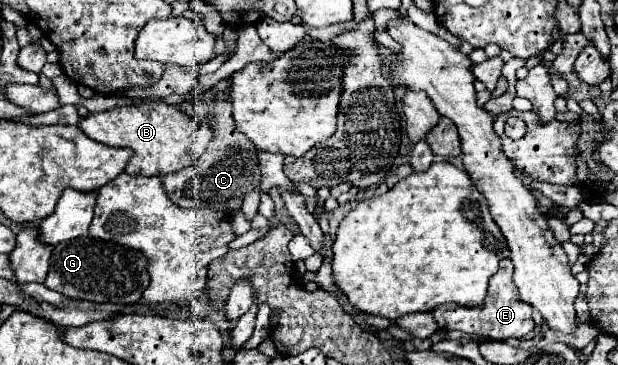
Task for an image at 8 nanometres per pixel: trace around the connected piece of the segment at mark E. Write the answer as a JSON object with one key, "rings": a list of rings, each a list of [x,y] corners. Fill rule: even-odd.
{"rings":[[[506,258],[500,262],[500,270],[502,272],[502,282],[490,282],[488,288],[488,296],[484,300],[482,308],[464,308],[464,306],[456,306],[456,304],[444,304],[440,308],[432,310],[432,316],[438,324],[438,328],[448,328],[448,330],[462,330],[464,334],[476,336],[480,340],[506,340],[510,336],[522,338],[528,332],[534,330],[534,320],[532,320],[532,306],[524,304],[524,300],[520,300],[518,292],[516,292],[516,284],[512,280],[512,260]]]}

